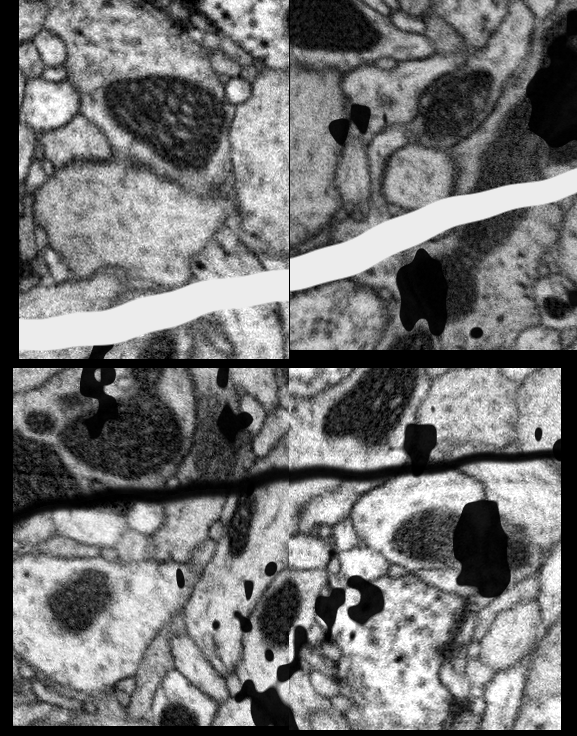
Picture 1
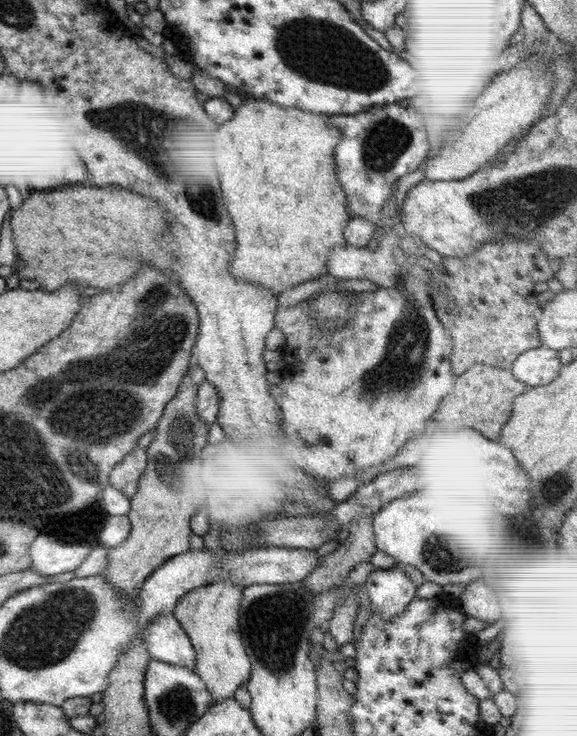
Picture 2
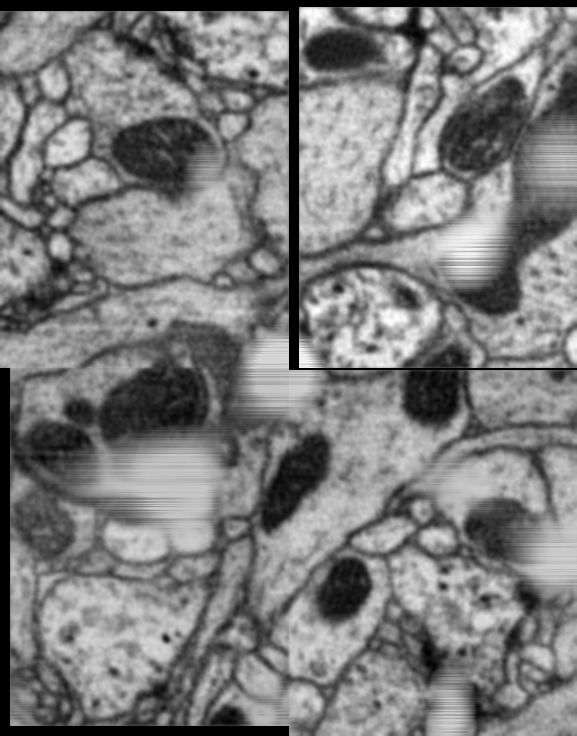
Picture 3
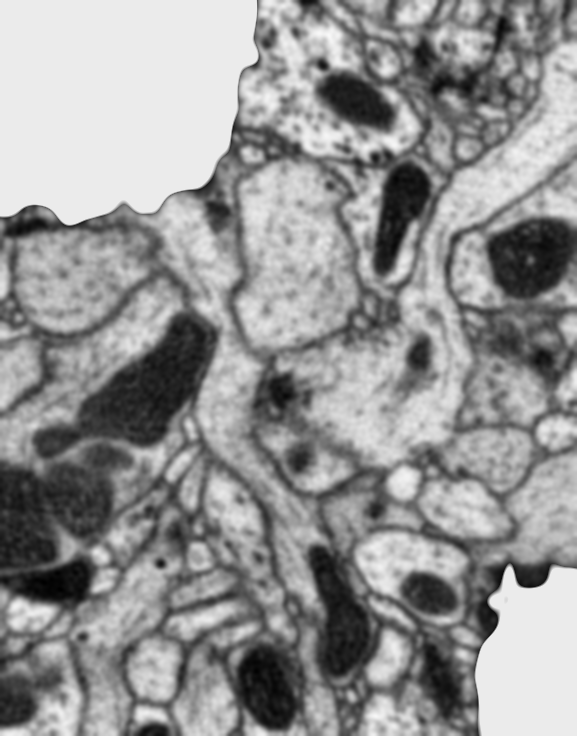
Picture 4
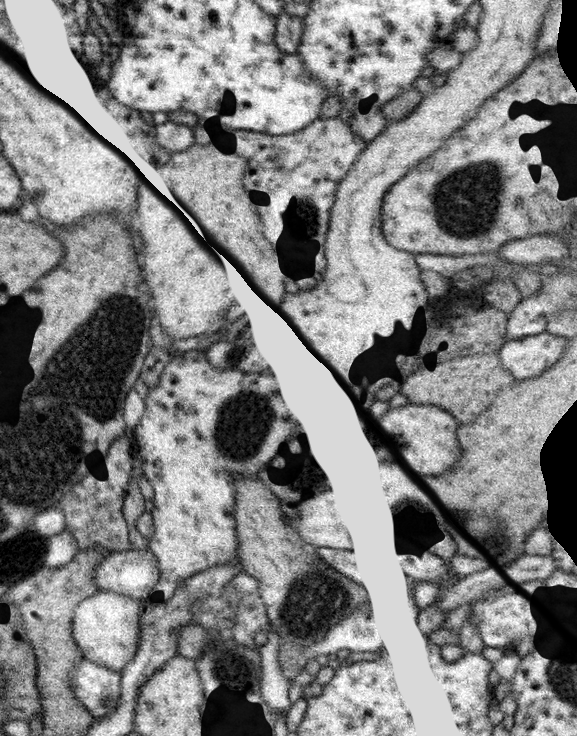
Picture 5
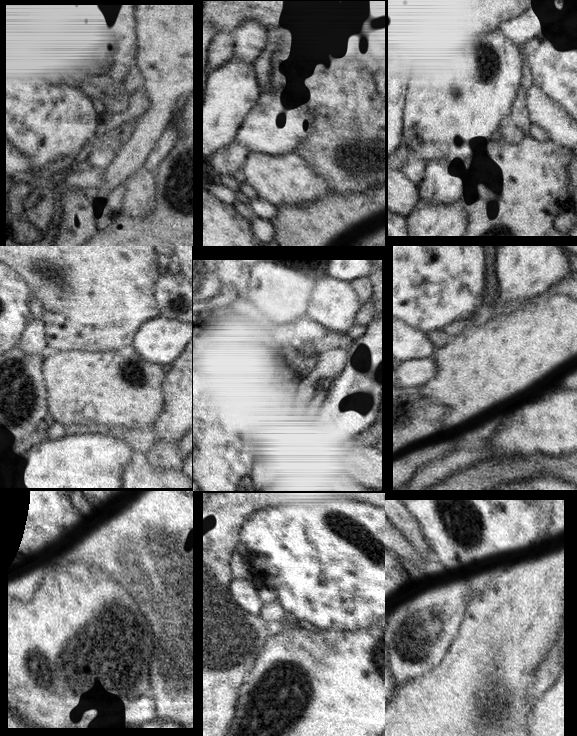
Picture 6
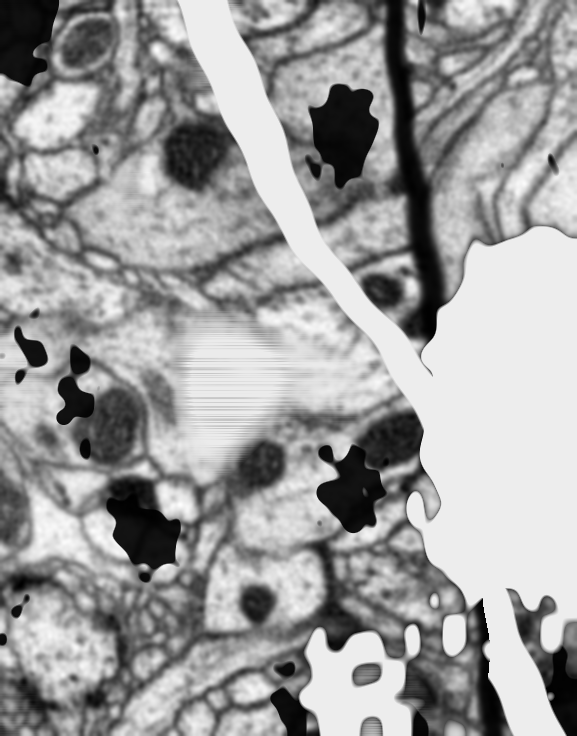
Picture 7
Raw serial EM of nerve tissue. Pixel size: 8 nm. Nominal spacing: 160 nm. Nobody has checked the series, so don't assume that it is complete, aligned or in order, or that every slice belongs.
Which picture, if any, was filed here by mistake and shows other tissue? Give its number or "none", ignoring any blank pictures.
none

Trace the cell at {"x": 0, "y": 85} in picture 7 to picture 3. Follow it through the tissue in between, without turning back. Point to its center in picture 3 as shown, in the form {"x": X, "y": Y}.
{"x": 25, "y": 167}

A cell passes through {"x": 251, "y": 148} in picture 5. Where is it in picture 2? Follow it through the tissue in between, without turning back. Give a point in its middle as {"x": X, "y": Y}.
{"x": 377, "y": 148}

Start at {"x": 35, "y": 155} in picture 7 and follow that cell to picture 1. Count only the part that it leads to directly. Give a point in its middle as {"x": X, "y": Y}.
{"x": 79, "y": 139}

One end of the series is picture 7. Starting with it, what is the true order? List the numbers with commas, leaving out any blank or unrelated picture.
7, 6, 3, 1, 2, 4, 5

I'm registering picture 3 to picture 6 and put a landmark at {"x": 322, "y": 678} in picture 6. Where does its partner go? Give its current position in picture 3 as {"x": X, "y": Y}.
{"x": 348, "y": 438}

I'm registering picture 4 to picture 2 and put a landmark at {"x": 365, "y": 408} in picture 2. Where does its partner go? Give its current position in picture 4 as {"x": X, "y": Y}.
{"x": 349, "y": 444}

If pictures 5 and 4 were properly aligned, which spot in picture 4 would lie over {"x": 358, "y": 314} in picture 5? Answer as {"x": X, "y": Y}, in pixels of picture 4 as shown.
{"x": 417, "y": 367}

